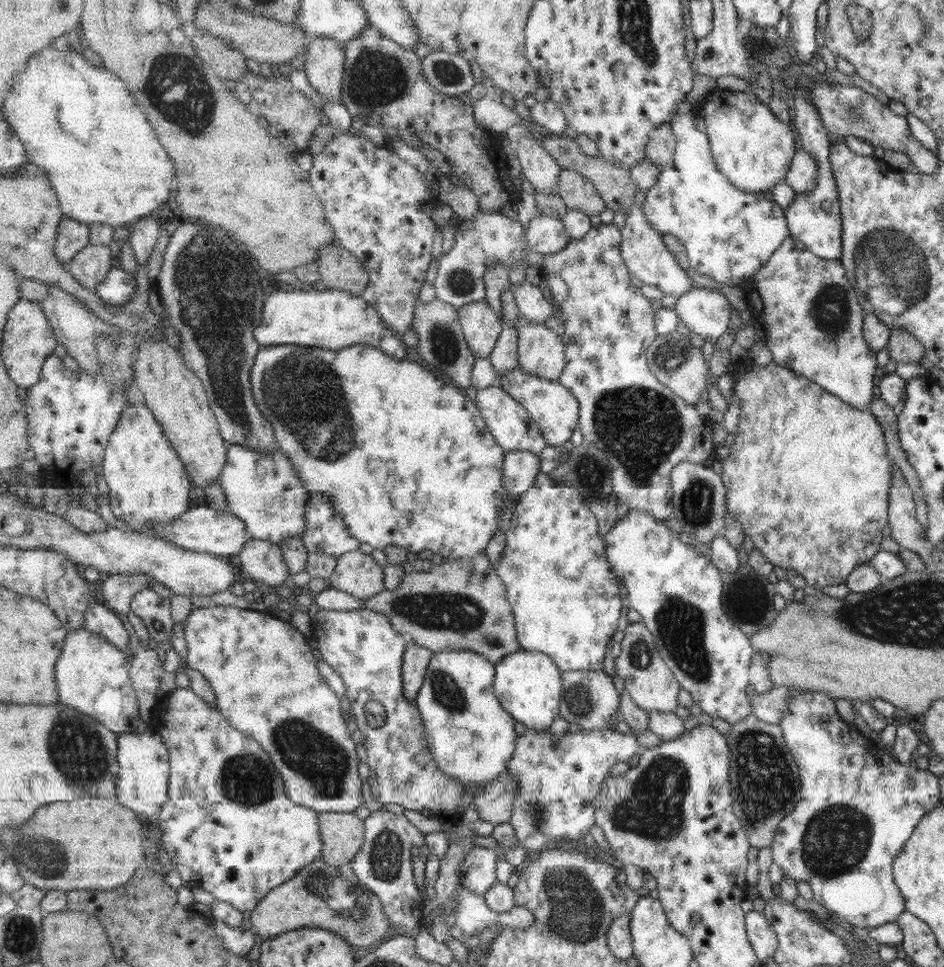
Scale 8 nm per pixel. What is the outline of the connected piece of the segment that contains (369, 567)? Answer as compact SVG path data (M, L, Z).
M361 550L346 552L338 557L338 565L329 578L330 586L366 600L386 589L384 568L370 554Z

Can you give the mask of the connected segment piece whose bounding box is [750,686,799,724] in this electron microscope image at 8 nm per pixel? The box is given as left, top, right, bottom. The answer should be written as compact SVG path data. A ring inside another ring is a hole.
M771 686L765 693L755 693L751 696L750 707L755 717L766 723L779 723L781 715L785 713L787 696L799 693L798 689L785 686Z

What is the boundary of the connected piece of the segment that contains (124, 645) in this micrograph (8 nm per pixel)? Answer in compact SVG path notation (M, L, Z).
M93 603L86 615L86 626L122 651L129 648L129 632L123 626L121 618L107 604Z

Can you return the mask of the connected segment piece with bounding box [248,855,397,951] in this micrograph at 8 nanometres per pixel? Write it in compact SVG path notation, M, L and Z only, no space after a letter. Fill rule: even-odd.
M323 855L303 867L291 880L269 891L248 914L248 926L253 927L261 941L301 928L323 928L345 937L356 949L371 948L371 951L397 935L379 897L359 882L352 865L330 865Z

